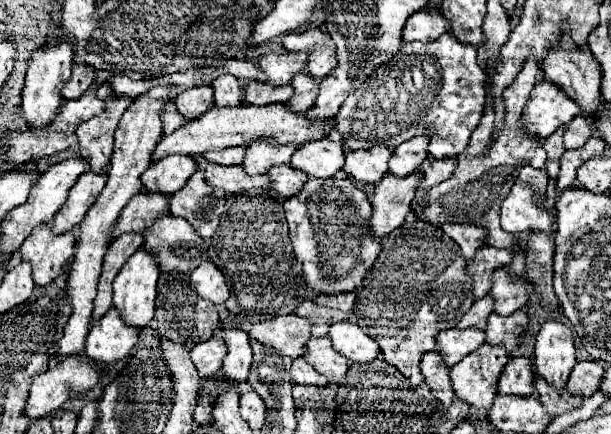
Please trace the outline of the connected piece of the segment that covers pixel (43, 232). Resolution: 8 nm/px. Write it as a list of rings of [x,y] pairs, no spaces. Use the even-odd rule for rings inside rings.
[[[50,224],[34,230],[24,242],[20,258],[32,264],[32,278],[38,286],[50,284],[56,276],[62,274],[62,268],[74,256],[74,234],[66,232],[62,236],[54,236],[50,232]]]

